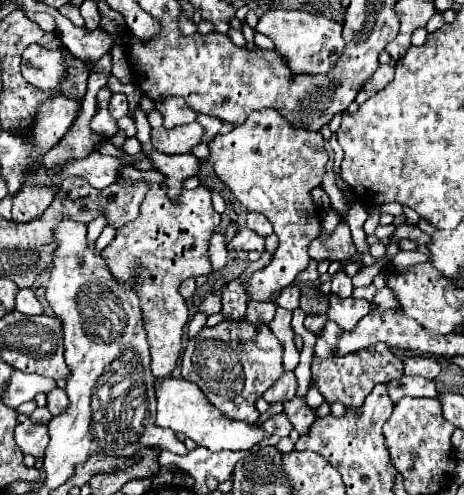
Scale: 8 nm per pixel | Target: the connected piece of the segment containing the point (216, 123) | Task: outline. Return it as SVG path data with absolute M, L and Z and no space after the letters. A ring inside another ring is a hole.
M200 114L200 116L198 116L198 122L208 130L202 142L210 142L210 138L214 138L214 136L220 132L220 128L224 126L224 122L222 122L220 118L216 118L216 116L206 116L206 114Z

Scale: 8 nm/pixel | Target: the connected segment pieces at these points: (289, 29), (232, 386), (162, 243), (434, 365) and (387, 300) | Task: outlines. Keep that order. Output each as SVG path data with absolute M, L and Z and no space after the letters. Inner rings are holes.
M268 10L258 20L256 32L272 38L276 52L284 58L294 74L328 74L344 50L342 24L322 14L310 14L304 10Z
M224 320L214 328L202 328L200 334L194 338L194 342L188 342L188 348L182 354L182 378L190 378L192 382L196 382L200 386L200 390L206 394L206 398L218 408L222 410L224 416L232 418L232 420L244 420L248 424L256 424L258 422L258 410L256 410L256 400L286 372L282 366L282 354L284 354L284 346L282 342L272 334L272 330L268 326L256 326L250 324L246 320ZM240 364L240 384L236 382L236 368Z
M148 184L148 194L142 200L138 218L132 220L130 224L126 224L124 228L120 228L116 232L114 240L102 250L102 258L104 258L104 262L108 262L108 268L116 280L120 280L120 282L134 280L132 288L136 290L136 294L140 298L144 330L146 330L146 338L150 344L150 352L152 352L150 368L152 368L154 376L168 376L174 370L176 360L182 352L182 334L184 334L184 326L188 322L188 308L186 308L186 300L180 296L178 288L190 276L212 274L212 266L208 260L208 242L210 242L212 232L218 228L218 224L220 224L220 214L212 206L208 188L204 188L202 184L194 190L182 190L176 200L168 198L166 184Z
M406 356L404 358L404 374L418 374L434 380L442 370L440 362L430 356Z
M388 288L378 290L374 300L372 300L372 304L374 304L374 308L400 308L398 300L394 298L394 294Z

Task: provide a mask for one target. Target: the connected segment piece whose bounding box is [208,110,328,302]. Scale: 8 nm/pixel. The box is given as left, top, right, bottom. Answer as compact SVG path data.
M254 110L240 128L234 128L230 134L224 134L224 136L218 134L210 142L210 158L208 160L212 162L216 176L236 194L236 198L248 210L264 214L270 220L270 224L274 226L274 234L278 236L280 244L278 244L270 264L262 270L256 270L244 282L244 292L248 294L250 300L270 302L274 298L274 294L278 294L282 288L292 284L294 278L310 264L312 258L308 256L308 244L320 236L322 216L320 216L320 212L316 212L318 208L312 198L312 190L322 184L322 178L326 174L328 152L324 150L324 138L320 132L308 132L308 130L294 128L276 110L274 112Z

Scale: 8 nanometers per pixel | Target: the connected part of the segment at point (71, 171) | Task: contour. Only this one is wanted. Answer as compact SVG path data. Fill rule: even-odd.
M92 152L88 158L84 160L76 160L76 162L70 162L62 172L60 176L54 180L56 186L60 186L60 182L66 178L66 176L80 176L80 178L86 178L88 184L92 188L108 188L110 184L114 184L114 178L118 174L120 168L124 166L132 166L136 160L132 162L124 162L122 158L116 158L116 156L106 156L106 154L100 154L100 152Z

